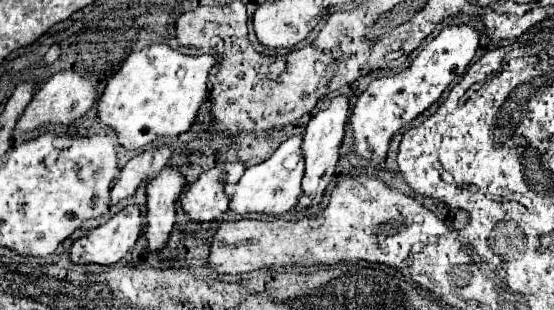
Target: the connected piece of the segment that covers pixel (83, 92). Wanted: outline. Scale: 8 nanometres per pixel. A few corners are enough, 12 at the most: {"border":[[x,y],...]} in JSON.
{"border":[[58,71],[34,93],[16,123],[24,133],[70,123],[96,101],[96,85]]}

